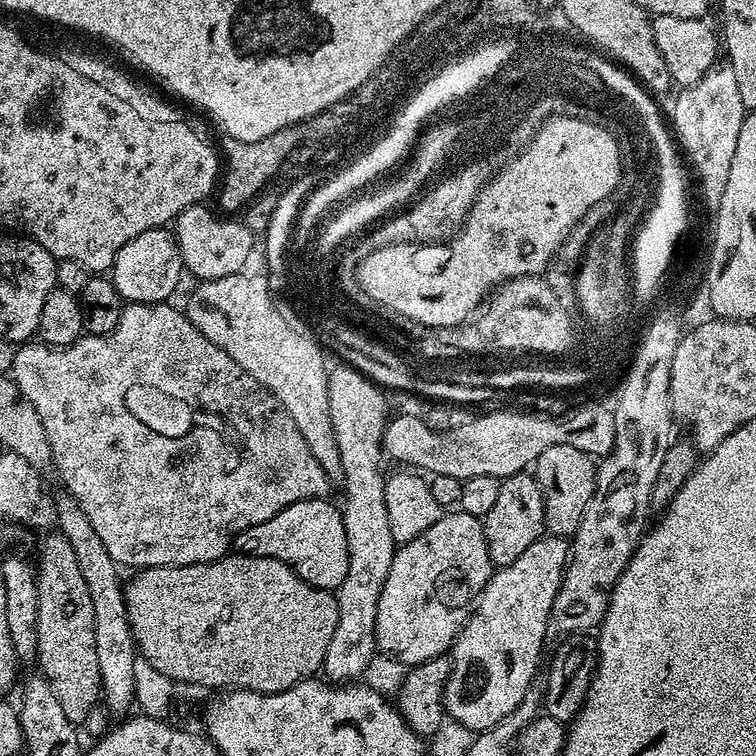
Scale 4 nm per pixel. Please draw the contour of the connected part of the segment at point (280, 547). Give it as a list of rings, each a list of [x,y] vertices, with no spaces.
[[[331,499],[299,500],[286,510],[274,514],[274,518],[266,518],[266,522],[258,522],[258,526],[250,526],[242,530],[234,541],[237,553],[245,556],[273,556],[281,560],[286,566],[293,568],[301,578],[315,588],[327,588],[335,590],[342,586],[342,578],[346,578],[346,566],[350,566],[350,554],[346,546],[346,526],[344,525],[344,513],[339,507],[331,504]]]

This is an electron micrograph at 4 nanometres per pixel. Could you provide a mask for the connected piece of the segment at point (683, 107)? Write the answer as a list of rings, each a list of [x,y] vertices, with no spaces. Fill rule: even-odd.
[[[717,63],[688,88],[677,91],[672,104],[670,128],[682,149],[683,155],[692,163],[696,180],[700,183],[700,196],[708,210],[715,210],[726,191],[726,178],[730,178],[730,162],[734,162],[734,150],[738,147],[738,134],[742,130],[746,110],[742,106],[742,94],[738,94],[738,82],[732,65]]]

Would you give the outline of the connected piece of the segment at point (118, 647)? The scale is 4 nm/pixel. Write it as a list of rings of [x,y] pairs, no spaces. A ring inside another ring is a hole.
[[[60,490],[57,494],[54,510],[58,520],[57,529],[63,533],[74,549],[78,570],[81,571],[82,578],[89,587],[90,600],[94,605],[94,646],[97,651],[103,705],[110,712],[131,709],[135,701],[134,662],[138,658],[138,649],[133,638],[132,627],[129,626],[123,583],[118,574],[119,567],[110,558],[98,534],[94,534],[94,528],[90,525],[90,520],[86,518],[86,514],[82,513],[77,500],[67,490]]]

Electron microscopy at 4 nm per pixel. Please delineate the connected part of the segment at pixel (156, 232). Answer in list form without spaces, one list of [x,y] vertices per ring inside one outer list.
[[[167,227],[146,230],[138,238],[130,238],[116,257],[110,269],[110,279],[121,301],[129,304],[163,304],[171,301],[180,275],[185,275],[184,259],[180,257],[180,247],[175,235]]]

